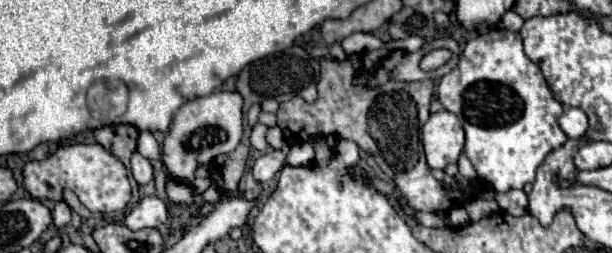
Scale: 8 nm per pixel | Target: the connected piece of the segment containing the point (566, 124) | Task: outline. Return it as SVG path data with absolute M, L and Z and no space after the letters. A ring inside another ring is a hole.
M565 108L559 116L559 126L567 138L581 138L589 128L589 120L581 108Z

